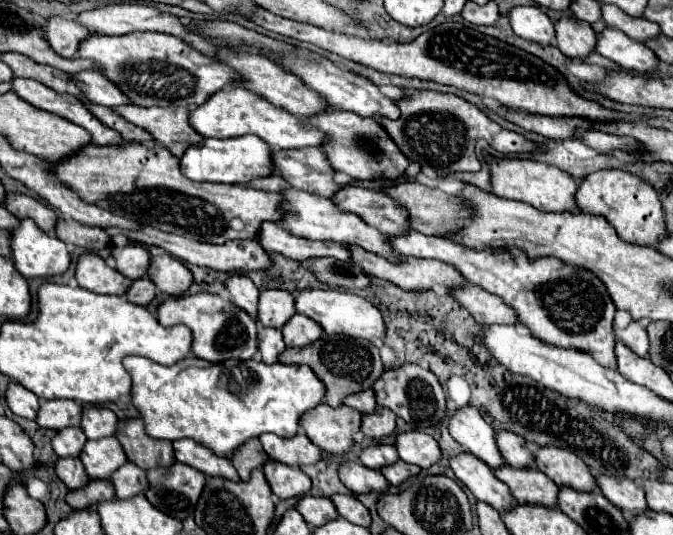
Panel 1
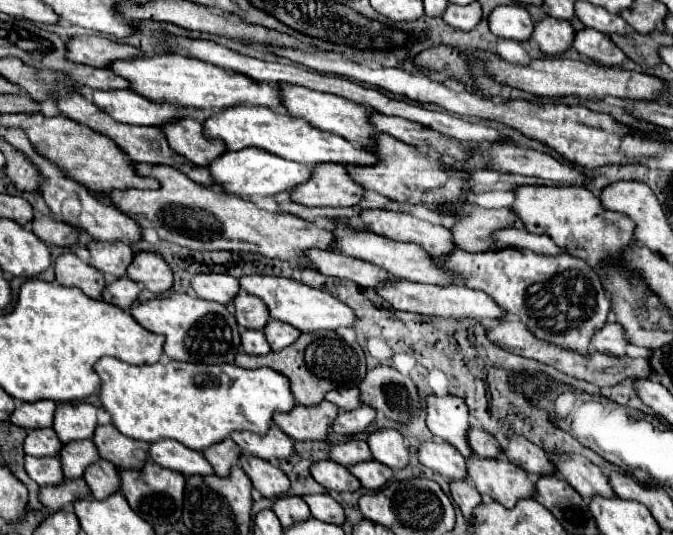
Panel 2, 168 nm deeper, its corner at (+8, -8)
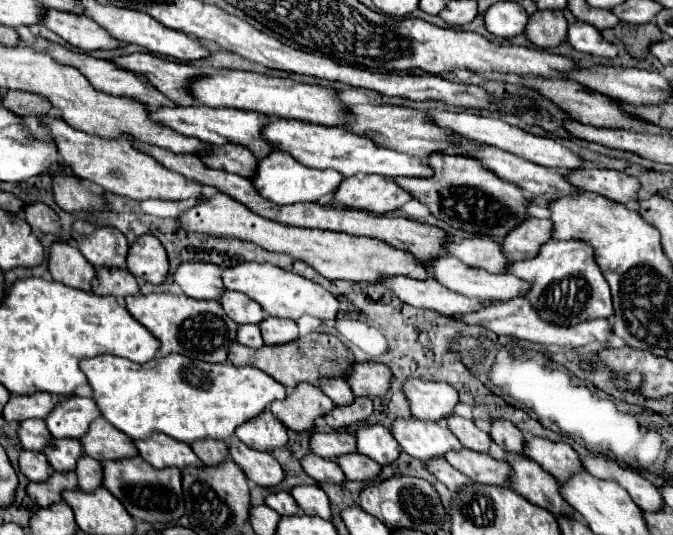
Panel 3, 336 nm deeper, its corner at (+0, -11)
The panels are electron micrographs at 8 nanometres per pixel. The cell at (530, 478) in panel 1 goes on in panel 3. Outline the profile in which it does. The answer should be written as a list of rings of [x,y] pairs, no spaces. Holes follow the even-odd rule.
[[[458,450],[458,452],[446,452],[444,456],[456,470],[466,474],[470,480],[480,484],[492,484],[492,486],[510,486],[508,474],[510,466],[502,460],[494,460],[488,454],[474,452],[474,450]]]

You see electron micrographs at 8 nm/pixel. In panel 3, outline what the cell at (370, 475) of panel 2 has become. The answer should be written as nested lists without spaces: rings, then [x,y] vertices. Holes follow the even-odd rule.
[[[358,452],[348,456],[338,456],[336,464],[342,468],[346,480],[372,480],[380,474],[380,464],[368,460],[368,456]]]

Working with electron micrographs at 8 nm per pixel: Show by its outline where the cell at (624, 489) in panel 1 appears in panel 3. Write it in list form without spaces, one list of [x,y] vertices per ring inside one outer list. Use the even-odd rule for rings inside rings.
[[[540,436],[528,438],[524,442],[524,456],[540,464],[548,474],[552,474],[558,482],[566,482],[570,474],[582,470],[582,462],[578,452],[566,442],[552,442]]]

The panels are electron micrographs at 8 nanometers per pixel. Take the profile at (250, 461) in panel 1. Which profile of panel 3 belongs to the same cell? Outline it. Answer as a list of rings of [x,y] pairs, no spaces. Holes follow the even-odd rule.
[[[198,440],[190,448],[206,466],[216,466],[228,456],[228,444],[222,440]]]

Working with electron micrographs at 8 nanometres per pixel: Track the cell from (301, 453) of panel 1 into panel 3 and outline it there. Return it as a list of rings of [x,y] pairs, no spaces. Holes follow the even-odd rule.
[[[264,412],[264,416],[256,416],[256,420],[248,420],[236,428],[236,436],[250,448],[268,452],[272,448],[280,448],[288,442],[288,434],[284,424],[272,416],[272,412]]]

